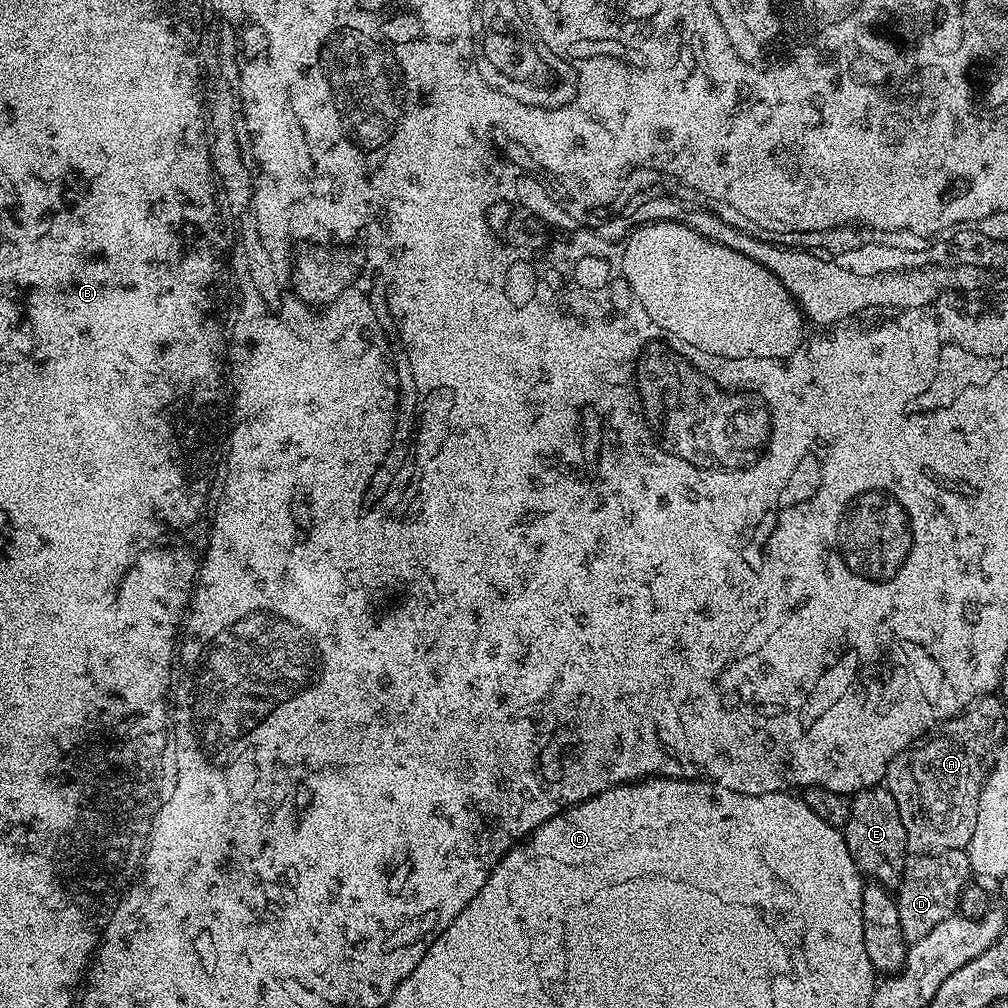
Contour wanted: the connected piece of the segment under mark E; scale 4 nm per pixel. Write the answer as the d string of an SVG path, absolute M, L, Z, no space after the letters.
M886 786L867 788L855 793L850 803L850 818L842 831L856 867L869 881L878 883L883 888L899 888L910 849L906 838L906 826L902 826L902 814L898 814L898 802L894 802L894 794L890 794Z

